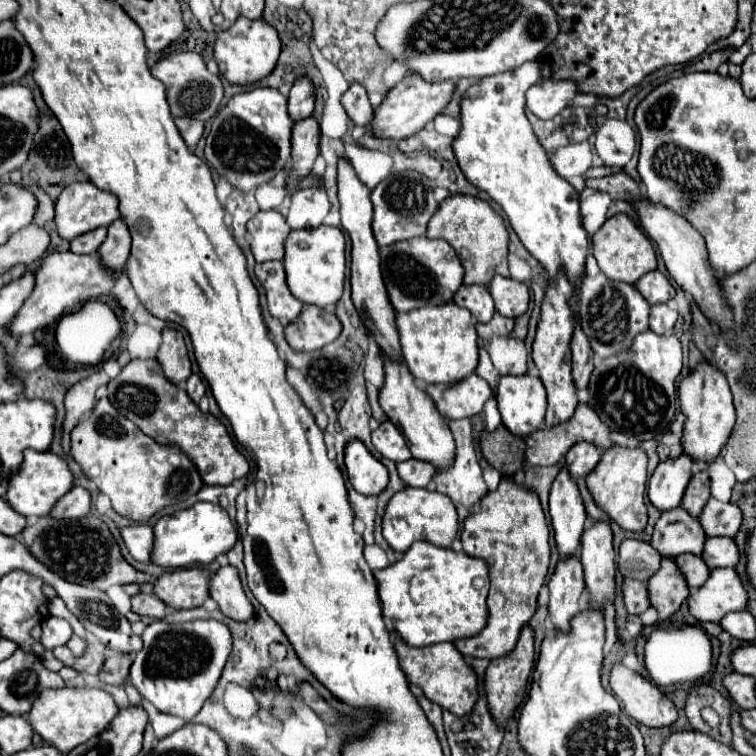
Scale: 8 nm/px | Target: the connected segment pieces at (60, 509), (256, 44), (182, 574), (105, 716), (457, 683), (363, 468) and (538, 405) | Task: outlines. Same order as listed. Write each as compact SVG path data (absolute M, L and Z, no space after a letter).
M72 487L52 507L52 519L82 519L90 513L90 493L84 487Z
M238 17L238 21L230 29L218 35L214 45L214 59L220 67L220 73L234 85L246 85L246 83L250 85L268 77L276 67L278 55L280 55L278 33L262 19L252 21L252 19Z
M188 567L166 571L162 577L156 579L154 591L156 597L162 599L168 607L176 609L192 609L202 607L202 603L210 597L210 577L208 569Z
M62 687L62 689L44 689L38 699L34 701L30 713L28 713L28 721L34 729L34 733L38 733L42 737L42 741L46 741L48 745L56 747L58 751L62 751L64 755L86 743L90 737L102 733L102 729L110 723L110 719L114 719L114 715L118 713L118 707L114 703L114 699L102 691L102 689L92 689L92 687Z
M392 635L392 639L400 667L406 673L408 681L420 685L430 701L438 703L442 709L448 709L458 717L464 717L474 711L474 705L478 701L478 677L452 643L436 643L416 649L416 647L406 647L406 643L402 643L398 635Z
M350 441L344 451L344 461L352 487L362 495L380 495L388 485L388 469L362 445Z
M502 377L496 401L502 425L510 433L526 439L540 429L546 415L546 389L538 377Z

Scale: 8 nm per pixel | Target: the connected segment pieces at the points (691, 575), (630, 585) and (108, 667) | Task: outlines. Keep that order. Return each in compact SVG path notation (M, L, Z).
M692 553L678 555L676 563L684 571L686 581L688 581L690 587L700 587L710 577L710 567L702 563L700 555L692 555Z
M624 579L622 585L622 595L624 595L624 603L630 615L640 615L650 607L650 599L648 599L648 589L644 581L636 581L636 579Z
M116 653L112 657L108 657L98 673L100 681L106 685L122 685L128 679L128 669L130 669L132 661L128 655Z

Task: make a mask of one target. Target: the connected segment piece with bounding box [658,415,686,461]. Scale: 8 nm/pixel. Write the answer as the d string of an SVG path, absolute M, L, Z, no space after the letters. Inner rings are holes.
M678 415L676 421L670 425L670 433L666 433L658 443L658 455L660 461L668 457L678 457L682 453L682 429L684 429L684 415Z

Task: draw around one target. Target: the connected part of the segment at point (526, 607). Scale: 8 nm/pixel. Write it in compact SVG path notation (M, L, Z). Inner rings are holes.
M502 479L498 489L480 501L478 513L464 521L464 531L460 535L464 553L482 559L490 575L486 627L474 637L454 641L458 649L468 649L470 657L496 659L510 653L518 641L520 629L532 619L536 611L536 597L544 585L550 561L550 533L546 517L542 523L542 515L544 511L536 493L518 487L512 479Z

